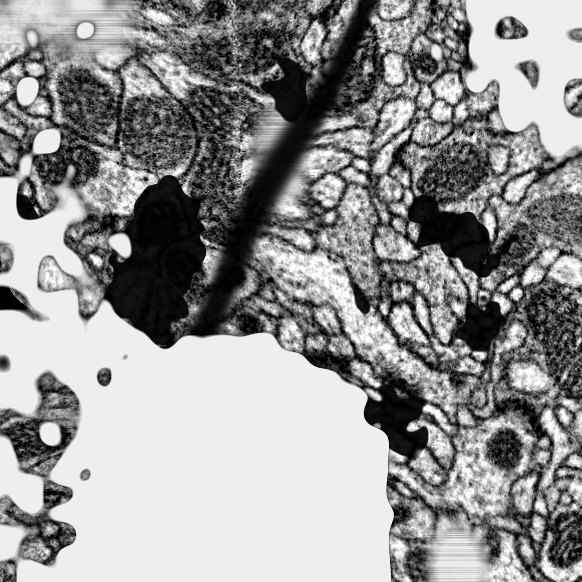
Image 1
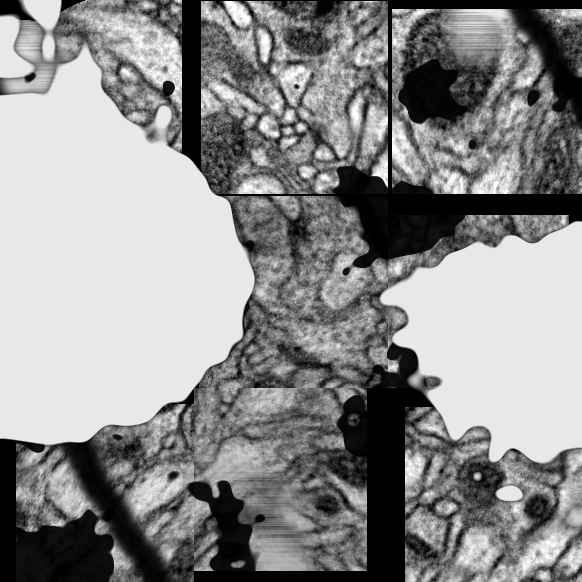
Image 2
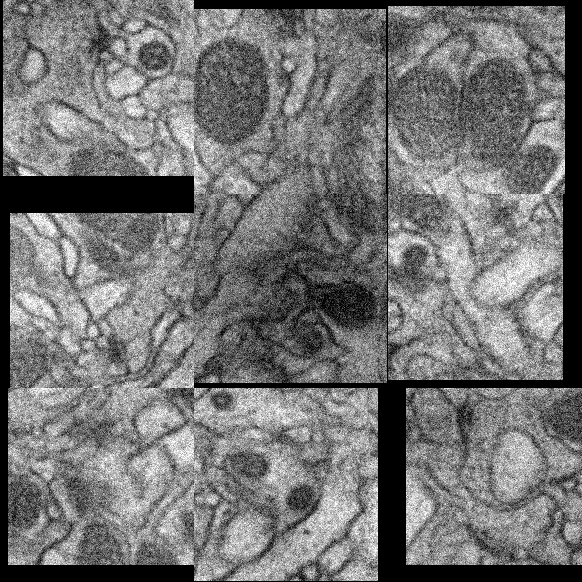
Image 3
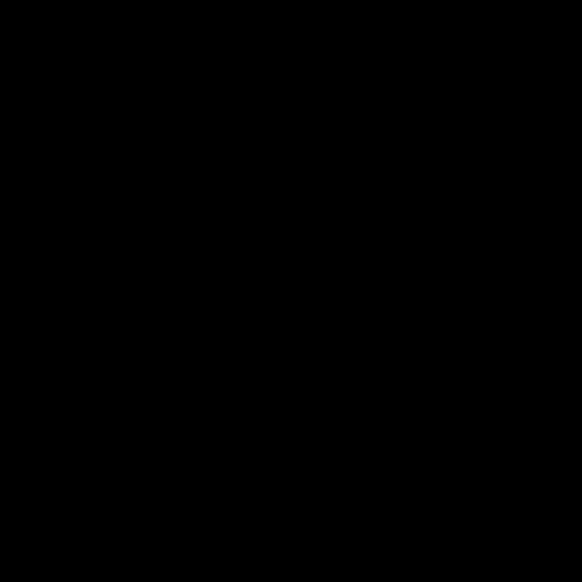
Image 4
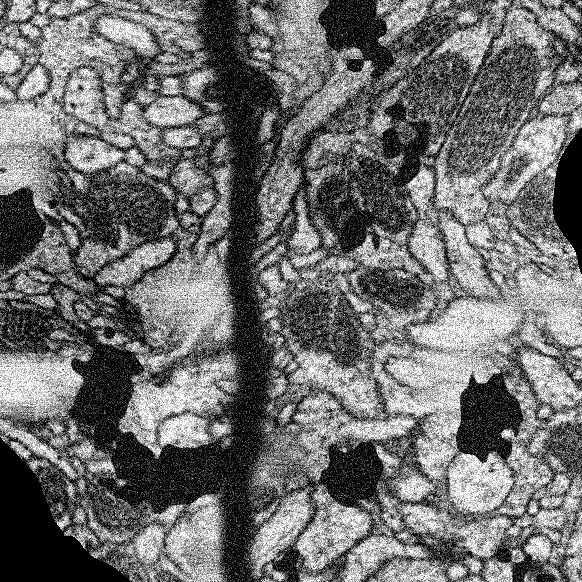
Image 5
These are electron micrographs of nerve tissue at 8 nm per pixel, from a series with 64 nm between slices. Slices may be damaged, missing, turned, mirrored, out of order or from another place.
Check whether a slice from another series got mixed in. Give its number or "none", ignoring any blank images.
none

